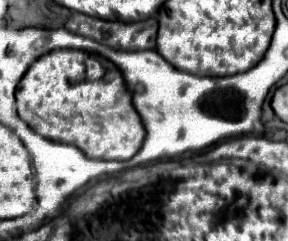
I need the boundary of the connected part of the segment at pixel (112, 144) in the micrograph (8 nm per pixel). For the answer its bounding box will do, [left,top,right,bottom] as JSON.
[16,50,144,160]

